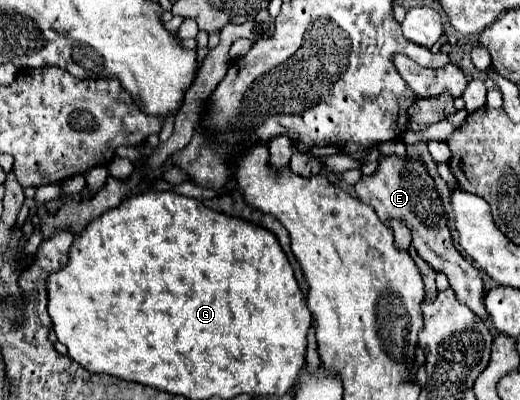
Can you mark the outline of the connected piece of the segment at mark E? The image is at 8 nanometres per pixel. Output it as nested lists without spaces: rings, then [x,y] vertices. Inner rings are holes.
[[[381,157],[377,171],[369,177],[361,177],[355,185],[357,199],[361,203],[371,205],[383,223],[397,219],[411,229],[413,247],[437,273],[445,273],[451,289],[459,303],[467,305],[479,317],[489,317],[483,307],[483,281],[477,267],[473,267],[453,245],[453,235],[447,223],[447,215],[443,213],[439,191],[435,187],[433,177],[429,177],[427,167],[419,159],[411,157]]]

